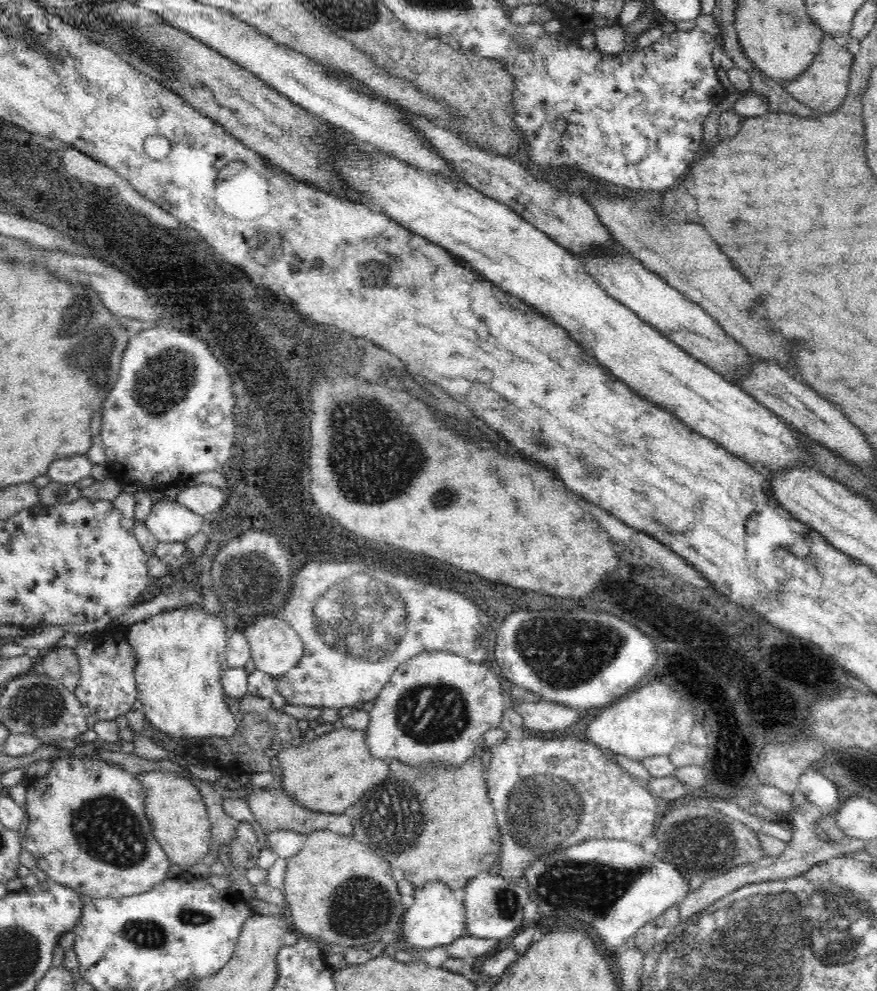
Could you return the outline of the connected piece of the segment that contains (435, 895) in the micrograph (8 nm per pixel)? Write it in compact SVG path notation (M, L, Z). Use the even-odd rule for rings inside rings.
M429 882L425 888L416 889L414 904L406 908L402 919L403 945L410 950L430 950L446 946L452 941L470 936L465 923L465 908L454 892L441 882Z

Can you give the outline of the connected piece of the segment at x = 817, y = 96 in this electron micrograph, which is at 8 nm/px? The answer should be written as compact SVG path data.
M824 36L820 43L820 50L816 54L812 64L796 78L796 80L780 80L780 86L795 100L804 104L820 114L831 113L837 110L848 95L848 84L854 62L854 54L850 53L832 36Z

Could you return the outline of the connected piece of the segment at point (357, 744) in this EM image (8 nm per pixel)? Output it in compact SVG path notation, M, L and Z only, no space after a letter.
M350 728L332 729L308 743L281 749L277 759L282 770L282 789L304 808L314 812L342 814L368 788L388 776L389 763L374 758L367 746L367 731Z

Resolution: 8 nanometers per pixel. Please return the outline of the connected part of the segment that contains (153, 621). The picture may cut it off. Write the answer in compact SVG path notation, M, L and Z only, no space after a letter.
M180 608L152 616L144 622L126 629L129 644L136 652L137 698L144 705L146 724L173 738L230 738L236 734L237 723L225 701L221 683L223 669L227 666L227 641L232 619L223 612L214 616L199 608Z

